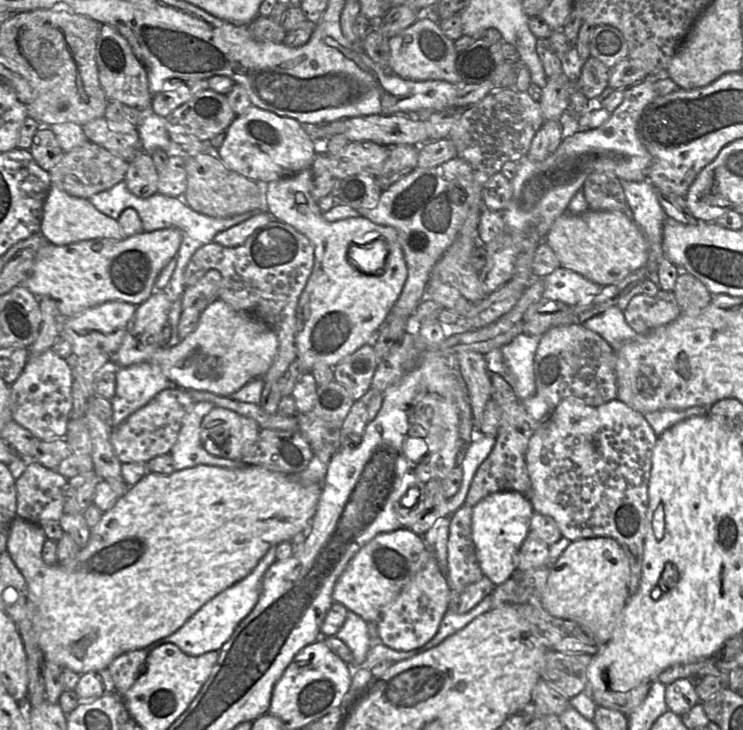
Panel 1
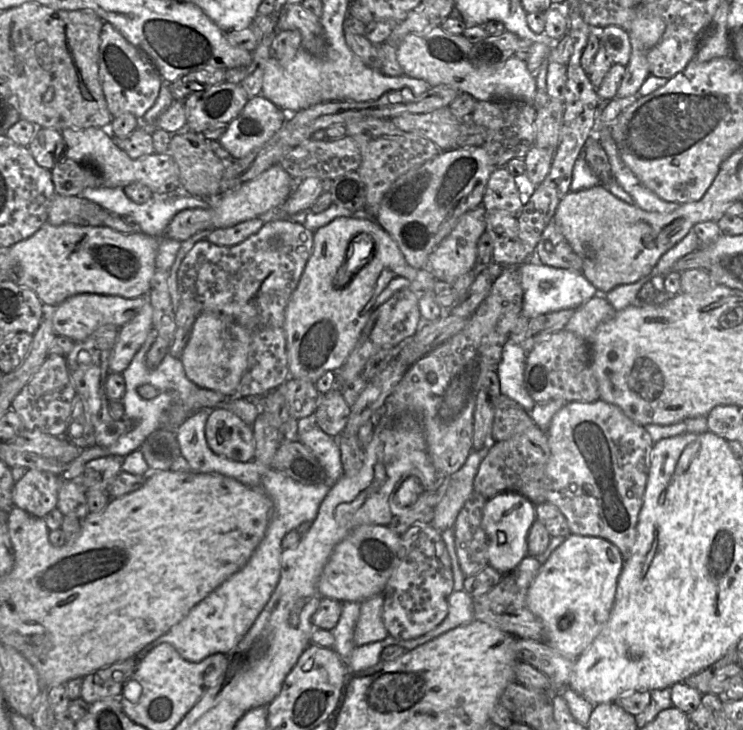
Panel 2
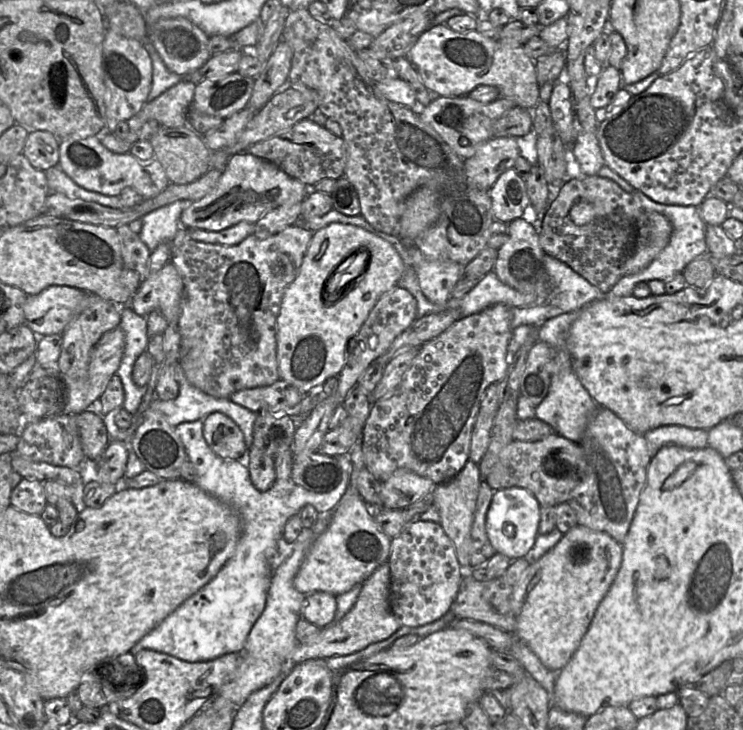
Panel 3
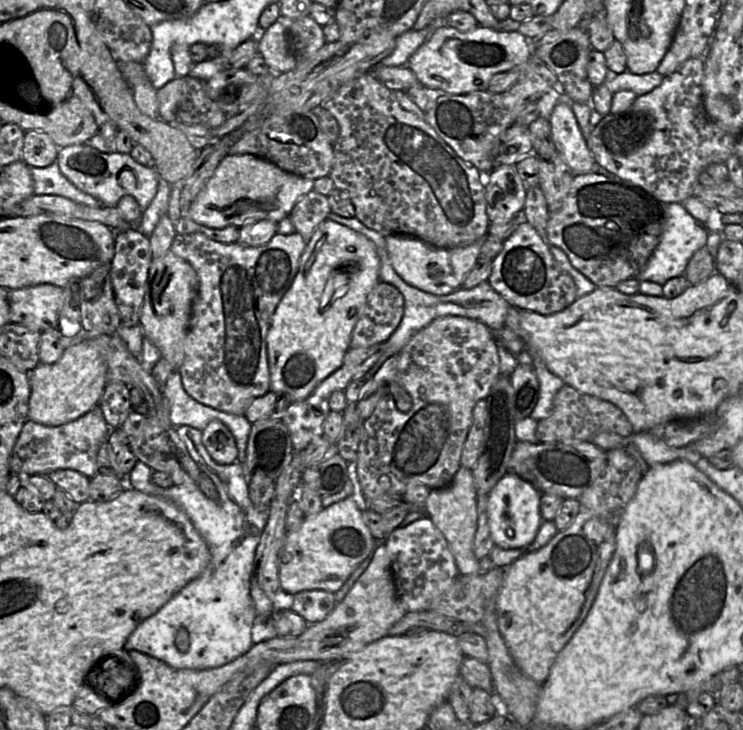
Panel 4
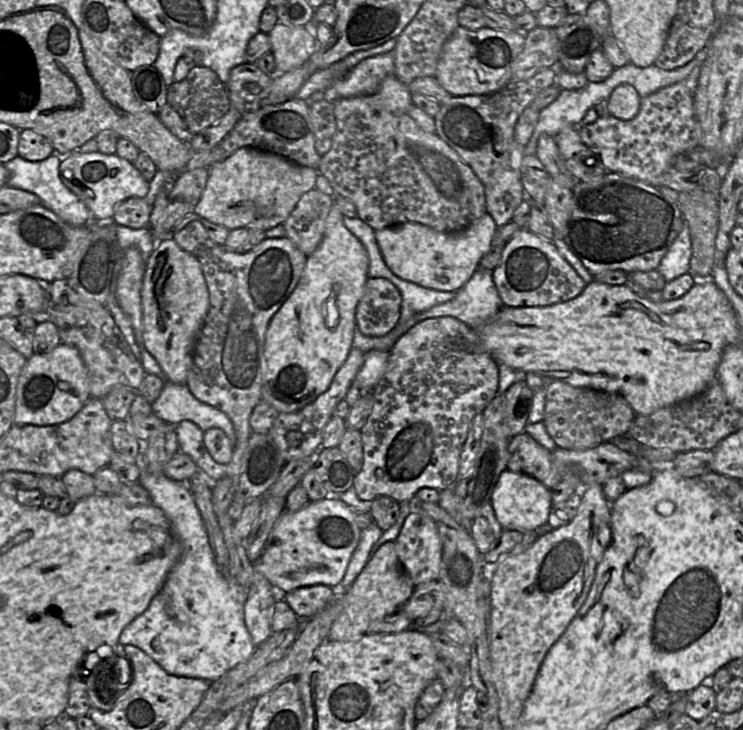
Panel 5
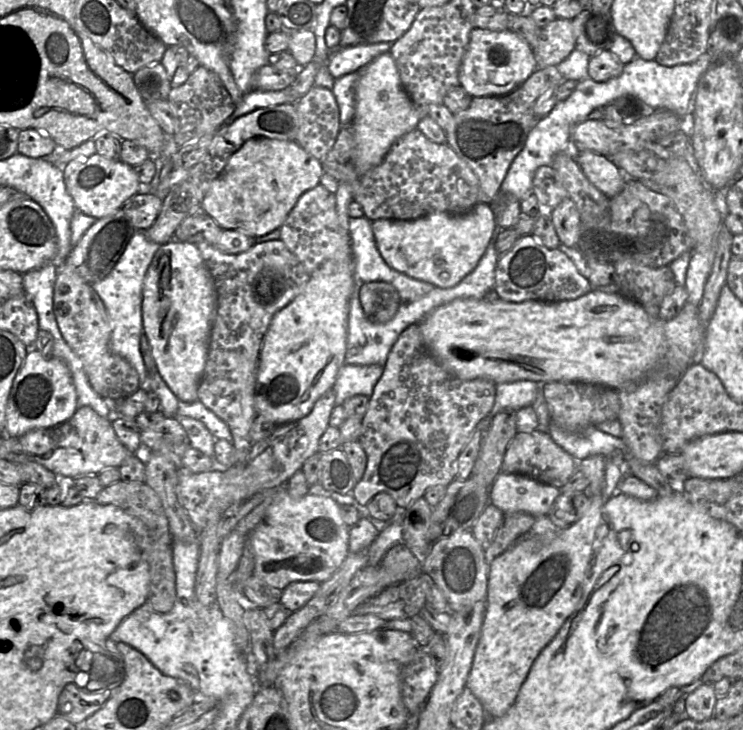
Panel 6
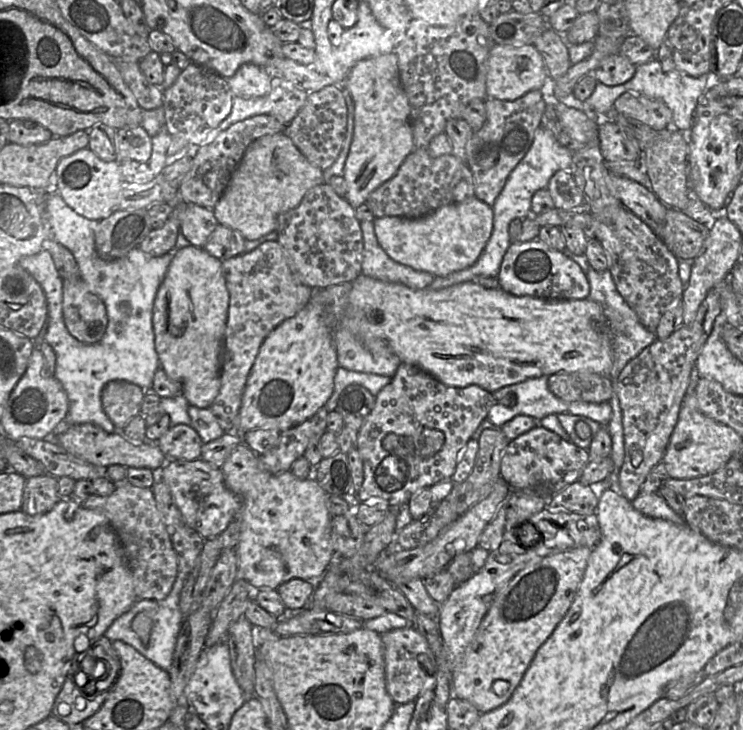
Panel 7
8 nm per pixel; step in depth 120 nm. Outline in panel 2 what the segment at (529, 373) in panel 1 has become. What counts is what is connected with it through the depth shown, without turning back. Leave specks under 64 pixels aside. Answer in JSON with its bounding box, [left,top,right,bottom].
[496,338,536,412]

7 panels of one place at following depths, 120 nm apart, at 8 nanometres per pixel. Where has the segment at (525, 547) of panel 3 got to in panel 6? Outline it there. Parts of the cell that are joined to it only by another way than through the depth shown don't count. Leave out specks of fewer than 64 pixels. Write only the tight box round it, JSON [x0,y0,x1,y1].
[489,471,560,517]

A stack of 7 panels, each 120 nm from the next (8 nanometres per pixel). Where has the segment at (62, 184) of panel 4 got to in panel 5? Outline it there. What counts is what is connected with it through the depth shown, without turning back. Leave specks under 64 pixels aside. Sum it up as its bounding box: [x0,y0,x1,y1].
[3,154,94,226]

